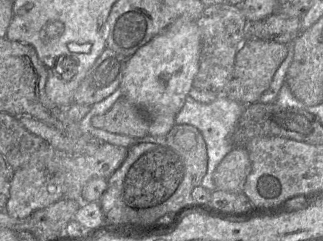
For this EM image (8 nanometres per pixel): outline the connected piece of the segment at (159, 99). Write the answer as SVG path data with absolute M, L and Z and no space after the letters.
M180 17L127 59L119 89L122 91L124 98L148 117L149 135L164 136L174 126L175 115L182 108L192 89L193 79L198 72L200 50L200 30L196 20L190 17Z

